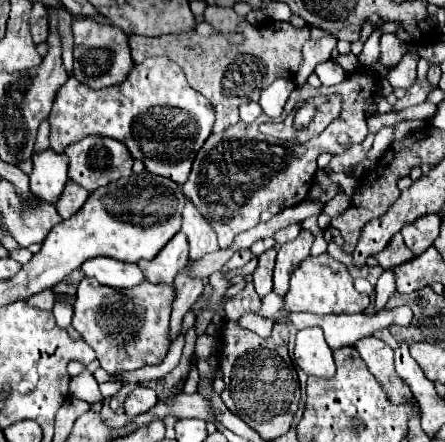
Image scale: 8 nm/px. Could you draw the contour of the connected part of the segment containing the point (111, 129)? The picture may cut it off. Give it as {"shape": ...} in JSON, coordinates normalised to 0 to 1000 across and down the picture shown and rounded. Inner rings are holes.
{"shape":[[[335,131],[299,149],[281,186],[204,204],[173,176],[155,181],[128,204],[119,249],[110,258],[115,281],[115,335],[142,344],[155,326],[196,308],[240,308],[276,321],[303,362],[317,362],[339,394],[411,416],[429,389],[429,371],[470,312],[483,276],[483,253],[470,226],[420,190],[407,154],[357,131]]]}

